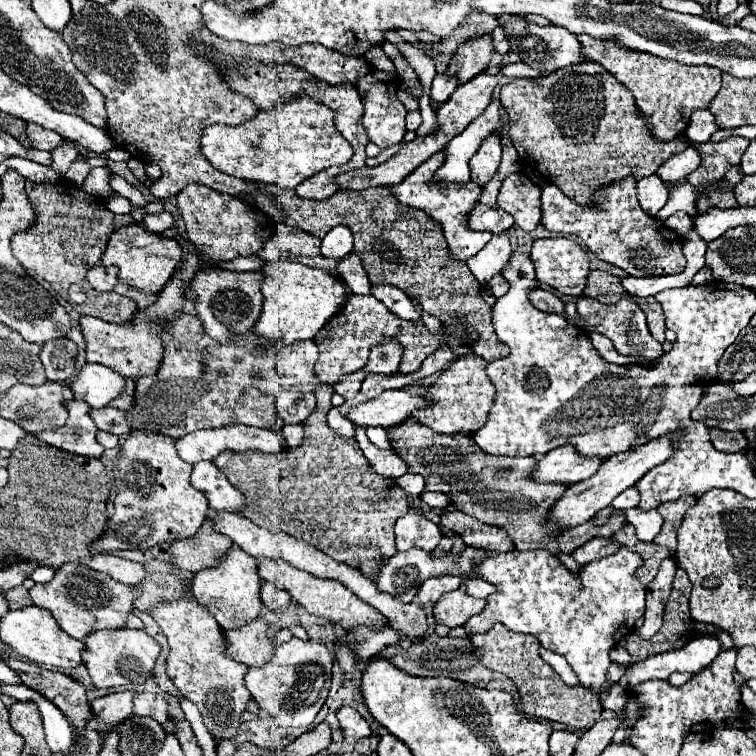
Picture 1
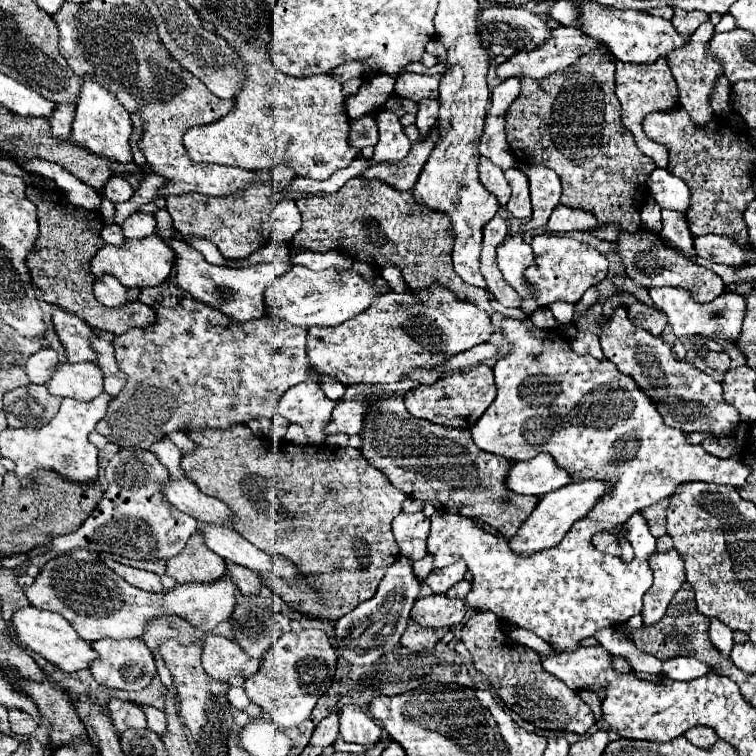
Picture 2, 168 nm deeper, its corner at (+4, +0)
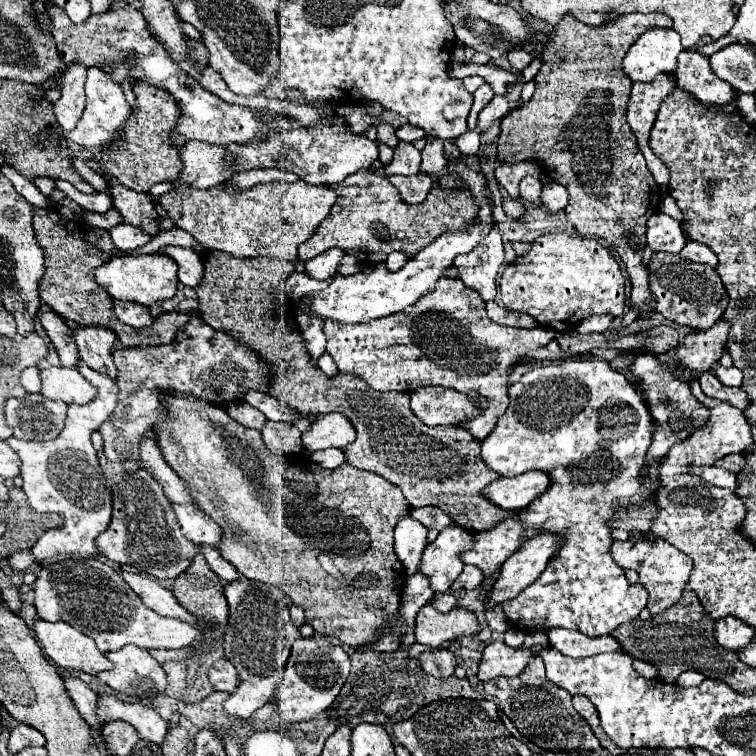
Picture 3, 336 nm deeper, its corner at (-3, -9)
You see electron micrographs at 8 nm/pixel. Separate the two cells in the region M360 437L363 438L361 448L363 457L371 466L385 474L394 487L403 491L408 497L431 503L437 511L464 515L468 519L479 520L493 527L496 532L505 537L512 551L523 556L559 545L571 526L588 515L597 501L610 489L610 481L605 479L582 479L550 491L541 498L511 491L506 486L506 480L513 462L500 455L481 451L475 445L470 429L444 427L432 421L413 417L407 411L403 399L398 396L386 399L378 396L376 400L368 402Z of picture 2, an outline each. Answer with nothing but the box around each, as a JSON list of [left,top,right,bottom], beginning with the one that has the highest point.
[[360,396,540,541],[507,479,610,556]]

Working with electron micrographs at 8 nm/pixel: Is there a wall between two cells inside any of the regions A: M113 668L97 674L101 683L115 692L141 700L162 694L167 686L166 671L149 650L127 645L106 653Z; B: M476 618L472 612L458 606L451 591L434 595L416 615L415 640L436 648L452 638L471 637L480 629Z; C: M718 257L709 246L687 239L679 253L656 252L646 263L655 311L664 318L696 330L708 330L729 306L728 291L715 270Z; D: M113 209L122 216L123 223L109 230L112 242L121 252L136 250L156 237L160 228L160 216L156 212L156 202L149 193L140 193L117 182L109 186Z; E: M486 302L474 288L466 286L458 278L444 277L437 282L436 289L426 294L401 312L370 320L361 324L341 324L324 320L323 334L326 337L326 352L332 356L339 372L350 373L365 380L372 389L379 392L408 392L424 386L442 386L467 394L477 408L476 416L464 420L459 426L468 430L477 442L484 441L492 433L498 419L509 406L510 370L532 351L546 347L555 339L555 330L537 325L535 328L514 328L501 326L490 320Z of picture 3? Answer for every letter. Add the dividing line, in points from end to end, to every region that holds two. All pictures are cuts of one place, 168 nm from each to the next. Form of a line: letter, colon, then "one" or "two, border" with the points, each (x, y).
A: one
B: two, border (429, 603), (442, 612), (449, 611), (457, 606)
C: two, border (679, 253), (684, 259), (706, 263), (714, 267)
D: two, border (123, 223), (136, 225), (150, 237)
E: one

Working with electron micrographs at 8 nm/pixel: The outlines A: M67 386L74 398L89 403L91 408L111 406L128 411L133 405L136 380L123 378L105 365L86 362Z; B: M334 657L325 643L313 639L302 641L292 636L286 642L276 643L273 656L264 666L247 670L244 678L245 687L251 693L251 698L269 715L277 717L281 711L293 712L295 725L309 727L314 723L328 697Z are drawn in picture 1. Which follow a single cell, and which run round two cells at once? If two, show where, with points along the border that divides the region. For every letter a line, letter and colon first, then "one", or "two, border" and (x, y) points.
A: two, border (125, 378), (123, 390), (108, 405)
B: one

